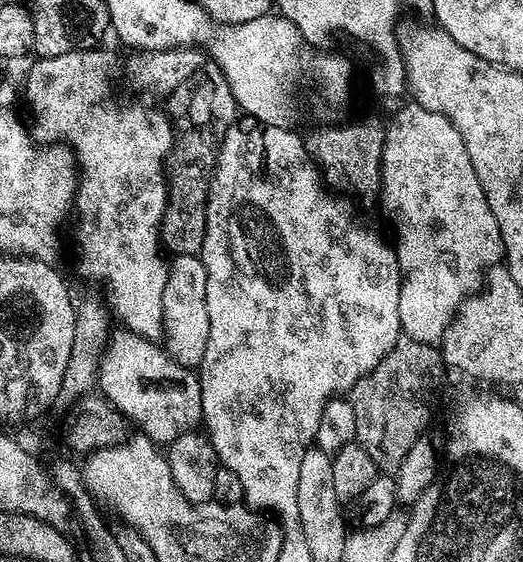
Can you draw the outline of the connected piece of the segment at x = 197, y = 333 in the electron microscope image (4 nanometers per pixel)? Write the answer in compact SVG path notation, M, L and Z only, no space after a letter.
M175 255L169 260L166 284L162 294L162 332L166 337L164 350L181 367L197 368L208 345L208 305L206 304L206 267L198 255Z

